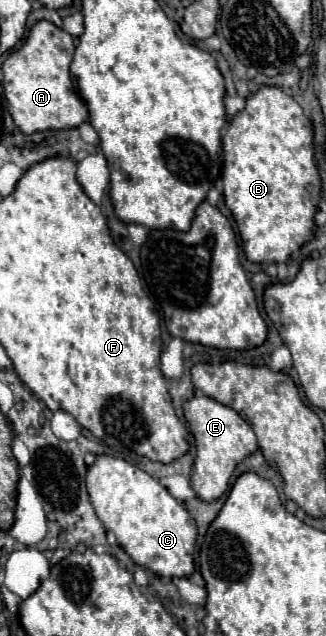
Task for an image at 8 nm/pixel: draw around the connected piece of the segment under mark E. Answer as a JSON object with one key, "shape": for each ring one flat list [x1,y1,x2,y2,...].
{"shape":[[194,395,192,399,188,399,182,405,182,409,184,409,184,417,190,425,190,431,196,439,196,459,192,465,190,485,200,499,214,501,226,493,236,465,246,455,250,455,252,451,258,449,256,435,254,435,252,427,232,407,226,407,206,395]]}

